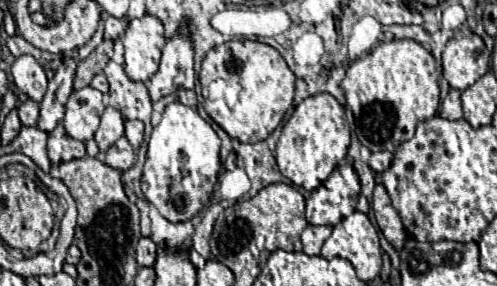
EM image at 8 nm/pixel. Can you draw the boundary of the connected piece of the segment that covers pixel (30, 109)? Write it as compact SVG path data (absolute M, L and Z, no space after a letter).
M27 100L19 106L19 118L23 126L35 126L39 120L39 104L33 100Z

